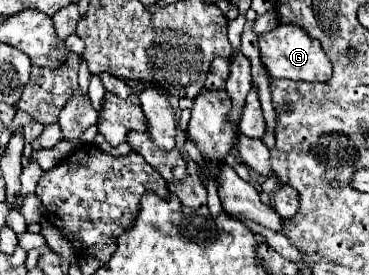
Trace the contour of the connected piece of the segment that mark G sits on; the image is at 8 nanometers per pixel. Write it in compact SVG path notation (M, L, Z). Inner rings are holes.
M278 24L274 30L262 34L258 38L260 56L272 78L290 78L290 80L306 80L306 82L326 82L332 76L330 60L322 50L320 42L310 38L306 30L296 24Z

